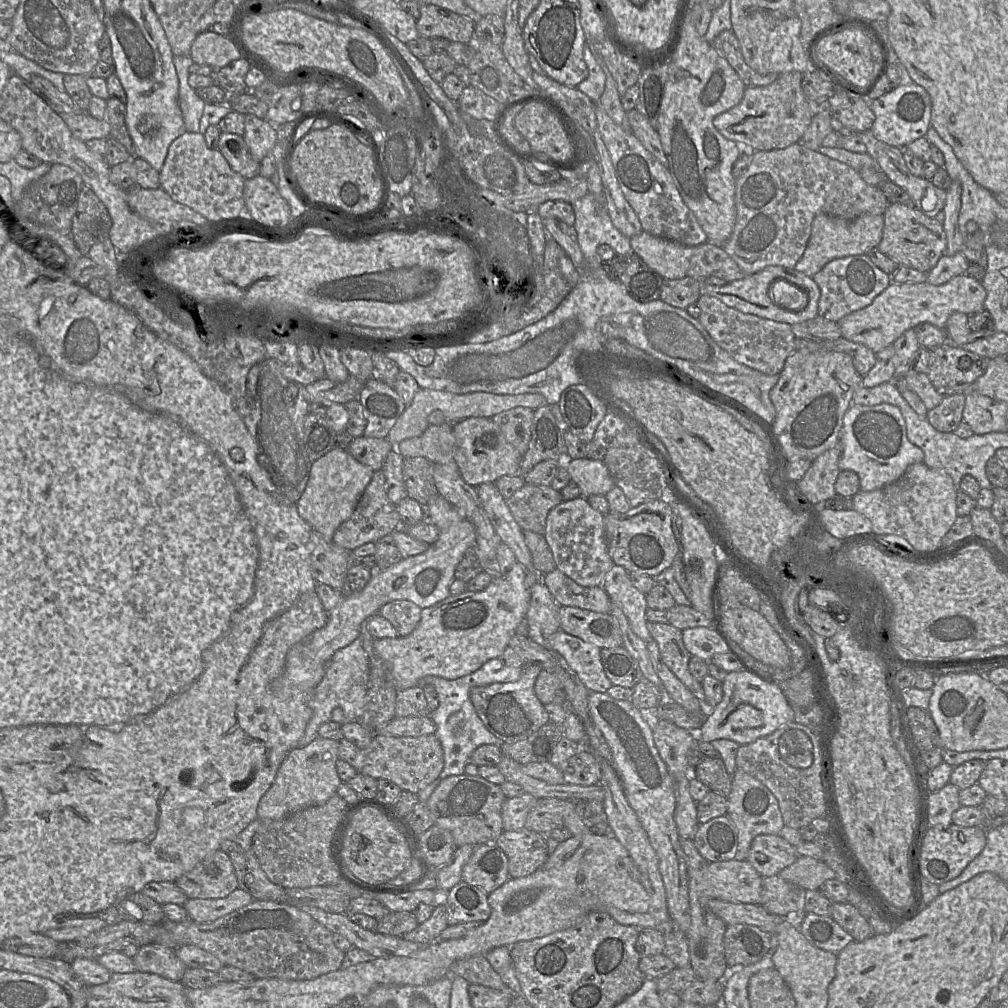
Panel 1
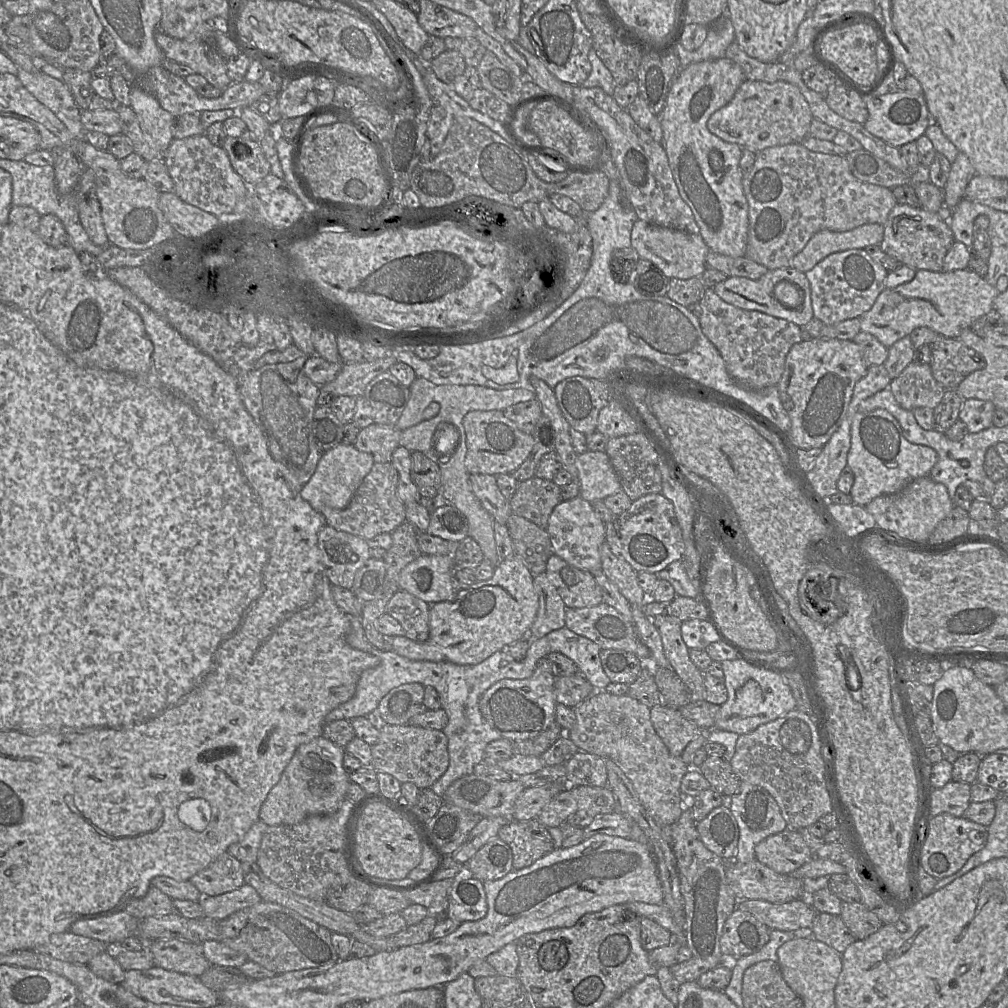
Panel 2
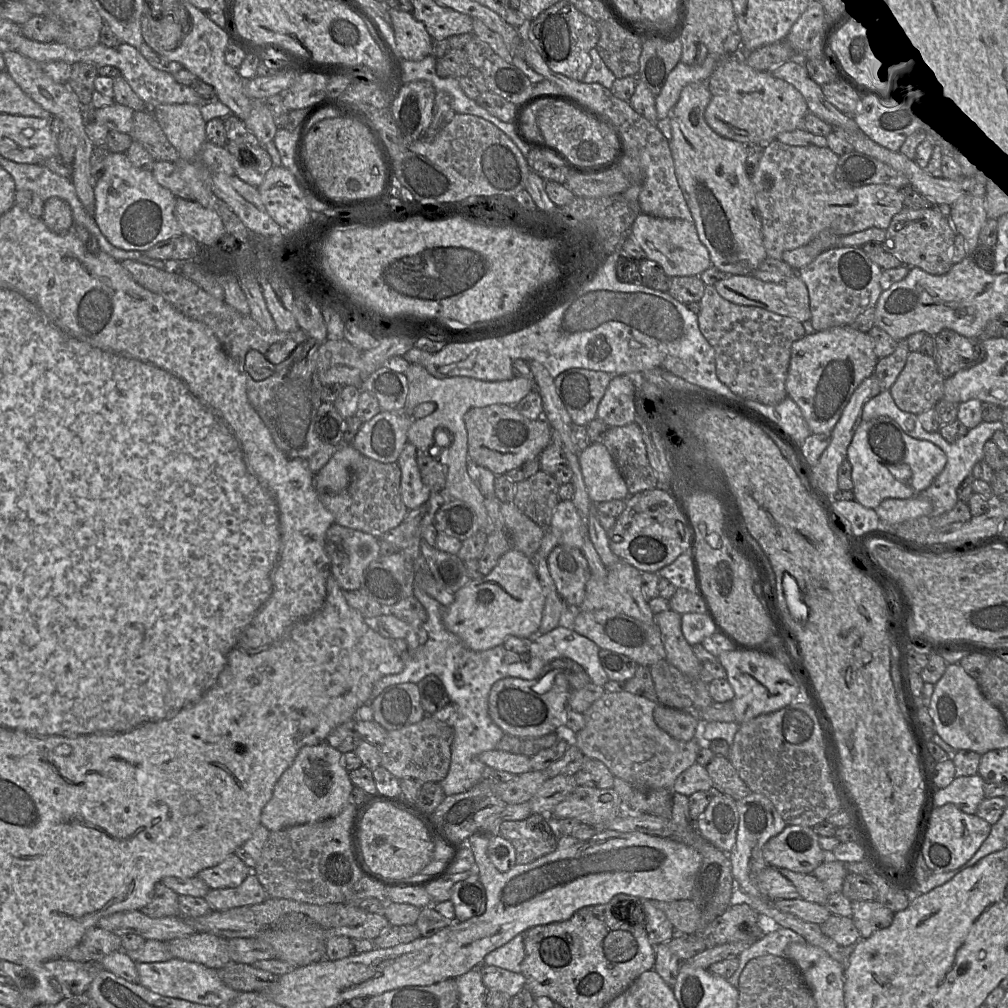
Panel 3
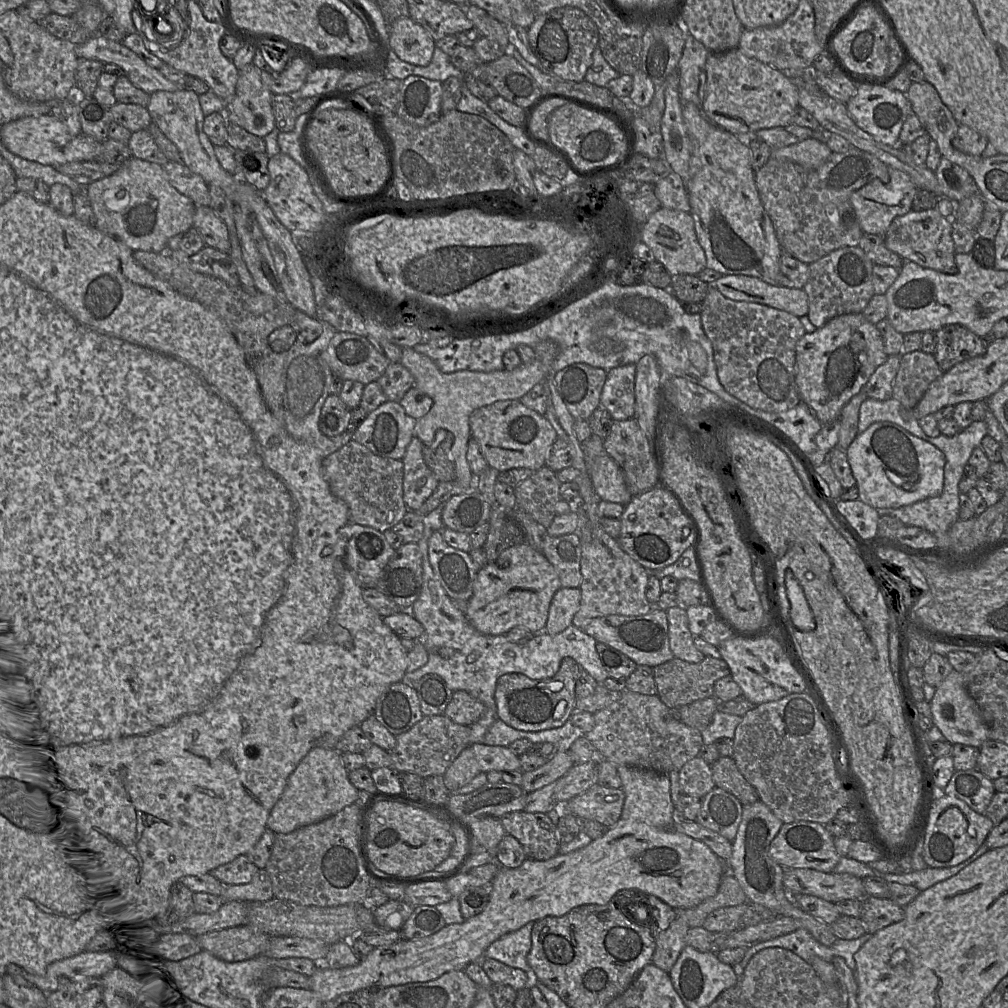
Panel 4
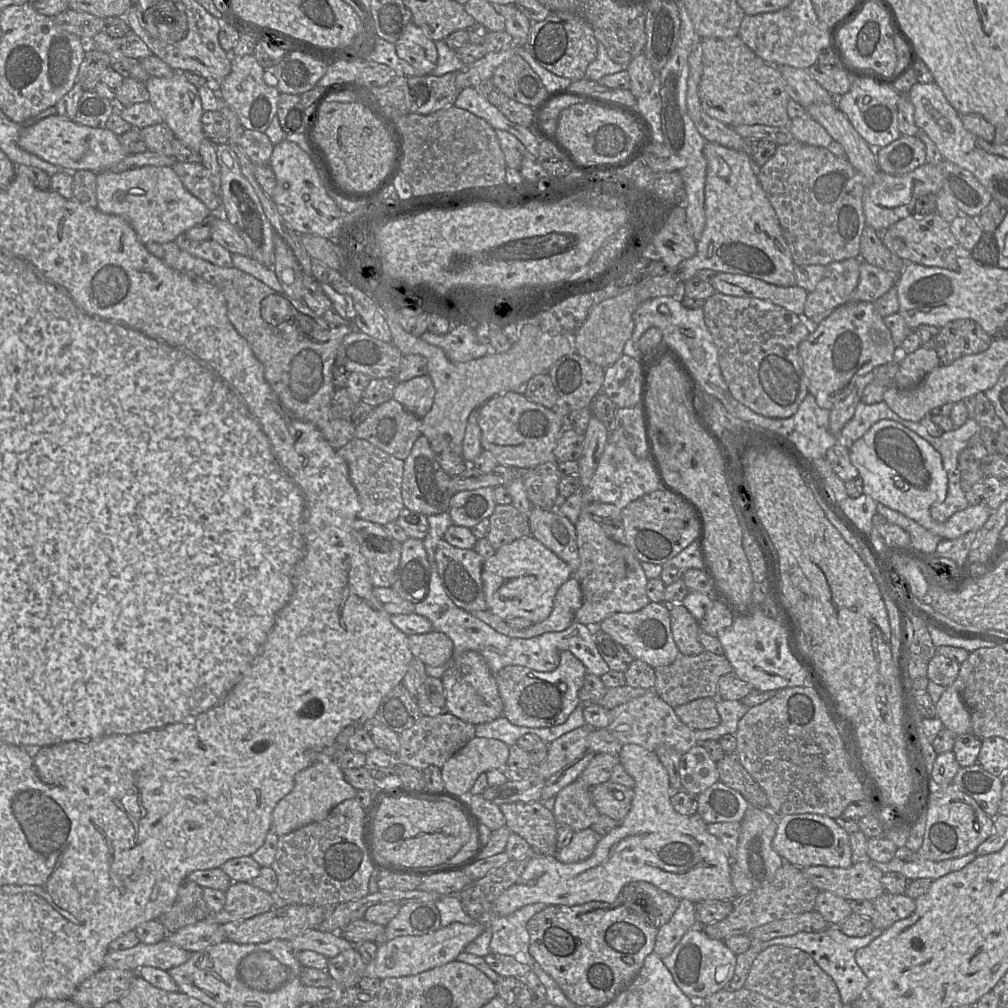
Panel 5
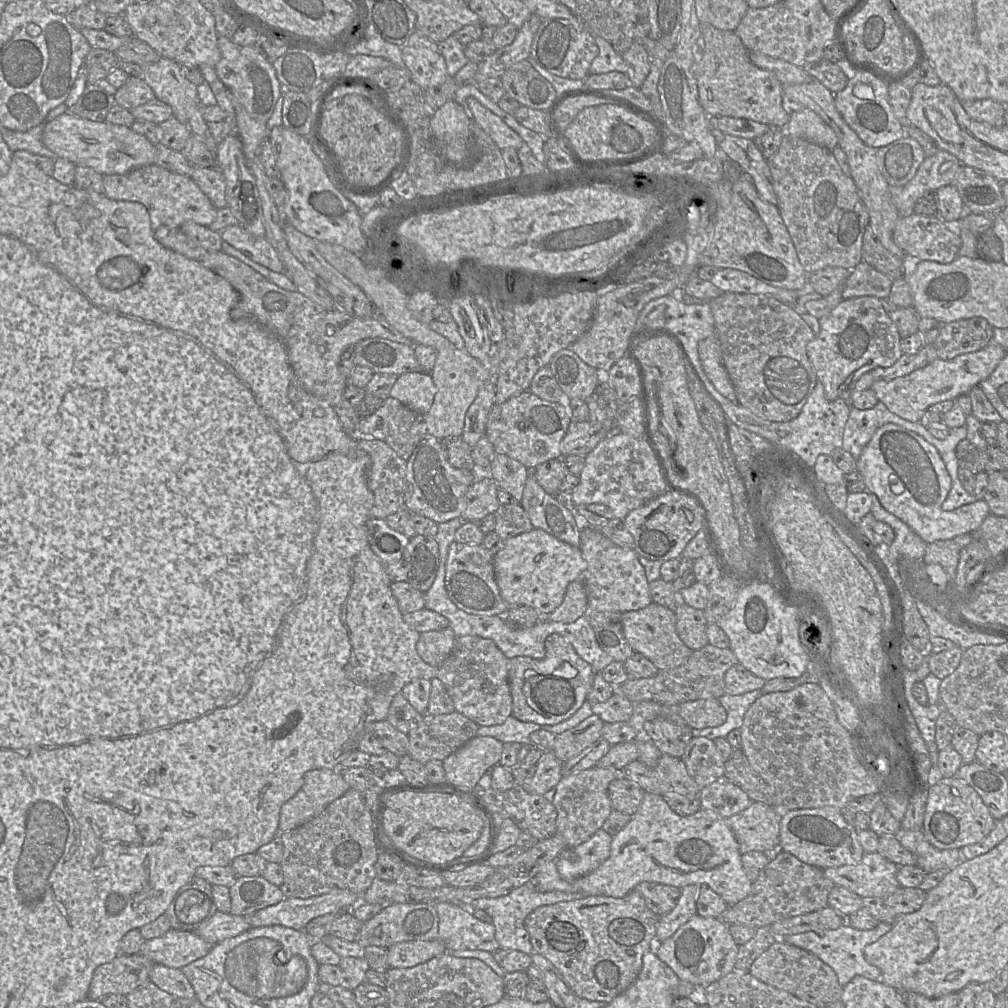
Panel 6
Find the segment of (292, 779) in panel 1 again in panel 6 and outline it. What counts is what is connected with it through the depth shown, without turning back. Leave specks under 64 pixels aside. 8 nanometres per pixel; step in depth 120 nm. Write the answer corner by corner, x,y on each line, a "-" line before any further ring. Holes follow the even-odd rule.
341,768
308,771
304,775
302,788
281,807
279,834
293,830
321,814
350,788
341,775

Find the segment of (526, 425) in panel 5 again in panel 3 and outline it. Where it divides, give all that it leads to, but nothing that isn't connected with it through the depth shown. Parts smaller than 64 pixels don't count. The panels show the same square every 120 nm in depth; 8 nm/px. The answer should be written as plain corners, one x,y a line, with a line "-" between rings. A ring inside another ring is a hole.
492,404
471,408
464,415
464,423
468,433
468,459
495,475
506,474
539,457
551,443
552,428
543,417
528,419
511,405

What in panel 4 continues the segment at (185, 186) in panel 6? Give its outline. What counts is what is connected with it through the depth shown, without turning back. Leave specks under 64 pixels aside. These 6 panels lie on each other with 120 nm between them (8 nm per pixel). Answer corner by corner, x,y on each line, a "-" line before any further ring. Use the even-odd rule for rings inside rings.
133,156
124,161
112,175
89,184
86,187
86,195
96,218
96,228
122,241
133,251
167,252
169,239
193,226
197,207
189,197
170,184
162,165

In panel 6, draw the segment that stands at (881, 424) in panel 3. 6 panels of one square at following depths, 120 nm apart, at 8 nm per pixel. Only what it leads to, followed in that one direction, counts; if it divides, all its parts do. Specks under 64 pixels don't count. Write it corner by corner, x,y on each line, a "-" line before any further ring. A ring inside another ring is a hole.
893,423
875,432
857,459
857,470
864,478
866,491
875,494
889,513
907,524
927,544
973,532
991,513
983,499
955,510
943,510
951,477
938,450
917,433

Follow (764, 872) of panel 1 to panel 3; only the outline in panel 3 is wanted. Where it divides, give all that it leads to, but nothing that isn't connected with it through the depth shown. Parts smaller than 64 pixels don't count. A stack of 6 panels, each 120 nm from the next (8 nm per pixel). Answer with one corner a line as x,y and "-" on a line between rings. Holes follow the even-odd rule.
787,825
765,843
762,852
768,866
804,874
812,874
832,853
821,849
812,827
801,825

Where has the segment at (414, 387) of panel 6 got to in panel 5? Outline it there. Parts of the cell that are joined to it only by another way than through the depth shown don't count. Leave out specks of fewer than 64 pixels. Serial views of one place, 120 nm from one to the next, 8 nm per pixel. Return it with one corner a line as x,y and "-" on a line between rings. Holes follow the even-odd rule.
426,374
396,384
393,399
419,418
424,417
434,402
435,387

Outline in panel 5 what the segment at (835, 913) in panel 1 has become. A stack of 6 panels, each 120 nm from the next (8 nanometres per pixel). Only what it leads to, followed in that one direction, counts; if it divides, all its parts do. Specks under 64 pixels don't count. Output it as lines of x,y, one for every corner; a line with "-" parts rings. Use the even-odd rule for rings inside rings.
883,893
873,900
871,921
877,929
887,929
895,922
908,918
916,909
915,899
906,894

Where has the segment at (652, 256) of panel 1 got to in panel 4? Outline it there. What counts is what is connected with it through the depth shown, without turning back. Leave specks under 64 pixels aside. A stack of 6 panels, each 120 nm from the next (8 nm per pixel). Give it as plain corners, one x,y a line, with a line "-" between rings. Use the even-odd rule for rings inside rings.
660,207
648,220
638,227
635,239
645,243
671,276
680,274
697,275
706,268
706,256
695,232
690,212

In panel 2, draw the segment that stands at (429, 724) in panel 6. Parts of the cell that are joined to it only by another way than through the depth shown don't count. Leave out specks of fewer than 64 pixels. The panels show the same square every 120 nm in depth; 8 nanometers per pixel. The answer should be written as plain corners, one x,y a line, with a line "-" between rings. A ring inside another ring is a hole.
379,723
378,742
371,747
371,768
387,773
402,783
413,783
419,789
431,786
449,766
448,739
442,730
426,729
412,724
390,725

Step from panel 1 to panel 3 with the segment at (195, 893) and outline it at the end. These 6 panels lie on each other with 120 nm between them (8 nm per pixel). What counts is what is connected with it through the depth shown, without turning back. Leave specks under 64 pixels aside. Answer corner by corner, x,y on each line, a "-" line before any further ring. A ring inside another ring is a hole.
234,853
216,866
197,873
210,889
235,888
239,886
252,870

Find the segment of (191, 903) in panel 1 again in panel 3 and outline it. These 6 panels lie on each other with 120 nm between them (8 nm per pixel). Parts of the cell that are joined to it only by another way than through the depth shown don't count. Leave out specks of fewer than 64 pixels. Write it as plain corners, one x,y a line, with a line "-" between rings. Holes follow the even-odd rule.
254,872
235,888
210,889
204,896
211,911
260,904
267,899
267,892

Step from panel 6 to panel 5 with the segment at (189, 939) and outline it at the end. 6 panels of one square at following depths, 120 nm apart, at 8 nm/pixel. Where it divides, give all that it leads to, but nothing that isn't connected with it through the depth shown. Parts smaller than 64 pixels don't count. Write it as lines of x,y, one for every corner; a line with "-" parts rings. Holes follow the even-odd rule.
166,938
155,944
139,942
129,949
109,951
104,958
103,968
137,971
141,967
151,966
168,971
185,963
192,953

